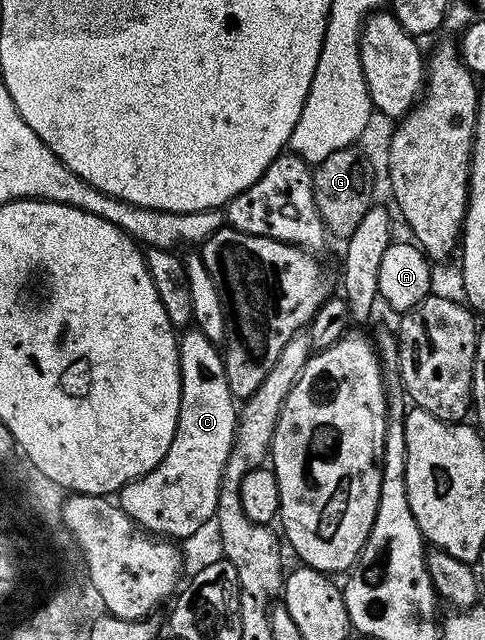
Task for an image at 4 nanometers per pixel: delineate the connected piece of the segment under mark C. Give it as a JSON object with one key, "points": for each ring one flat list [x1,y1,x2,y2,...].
{"points":[[187,330,179,336,179,369,179,421,173,442,156,468,117,493,118,506,143,531,175,542,182,542,214,517,237,423,237,397,229,390,222,351,205,334]]}

